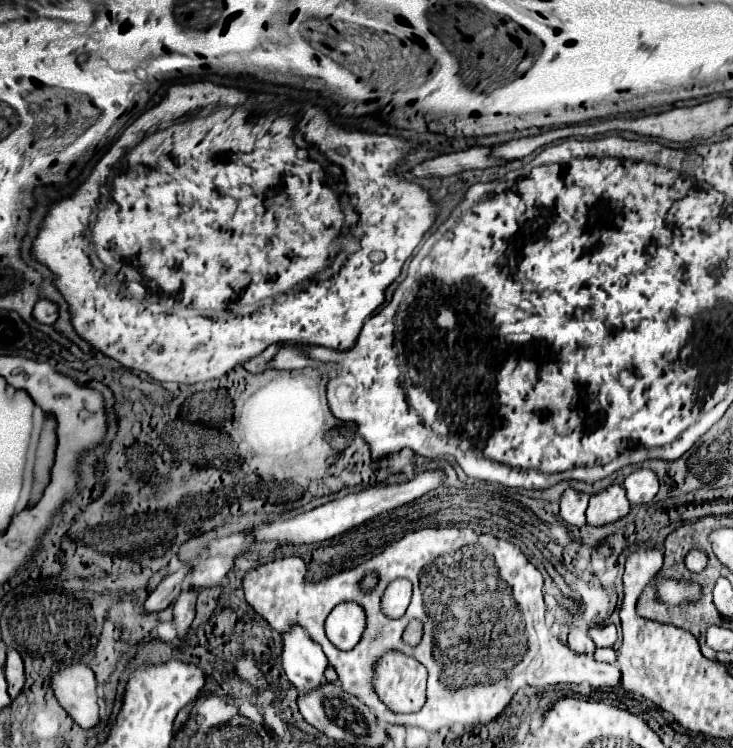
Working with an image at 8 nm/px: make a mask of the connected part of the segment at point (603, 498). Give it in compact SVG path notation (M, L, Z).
M608 486L604 492L590 498L590 506L586 510L590 526L606 526L630 512L630 502L626 500L626 492L622 486Z

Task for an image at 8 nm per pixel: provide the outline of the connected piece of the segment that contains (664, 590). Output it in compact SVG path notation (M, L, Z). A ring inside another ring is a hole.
M664 579L657 583L658 600L663 601L696 601L700 596L697 583L686 583L686 580Z

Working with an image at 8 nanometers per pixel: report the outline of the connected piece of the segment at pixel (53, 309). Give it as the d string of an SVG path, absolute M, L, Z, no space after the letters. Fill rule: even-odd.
M40 300L34 306L34 318L42 324L54 324L58 320L58 304L52 300Z

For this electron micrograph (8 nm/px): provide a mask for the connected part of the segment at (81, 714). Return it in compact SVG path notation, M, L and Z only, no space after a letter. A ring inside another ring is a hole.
M84 664L66 666L52 676L52 690L58 702L84 730L100 724L96 686L98 682L94 672Z

